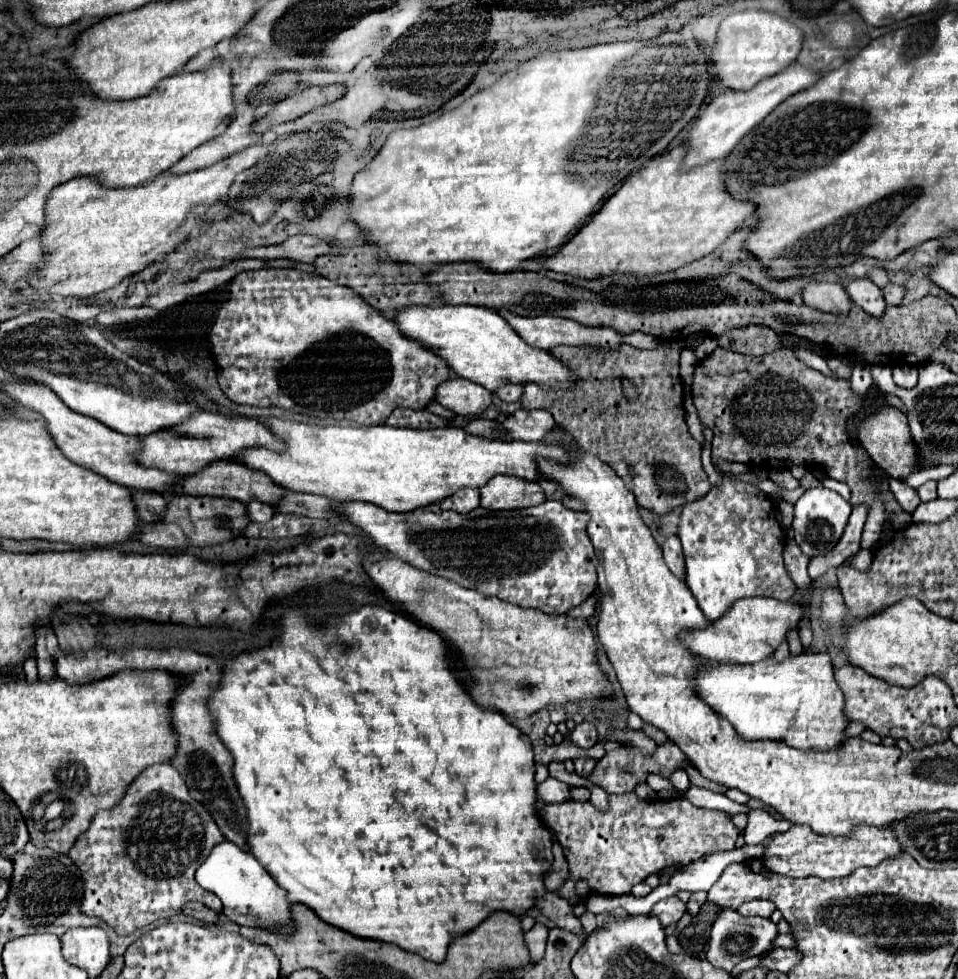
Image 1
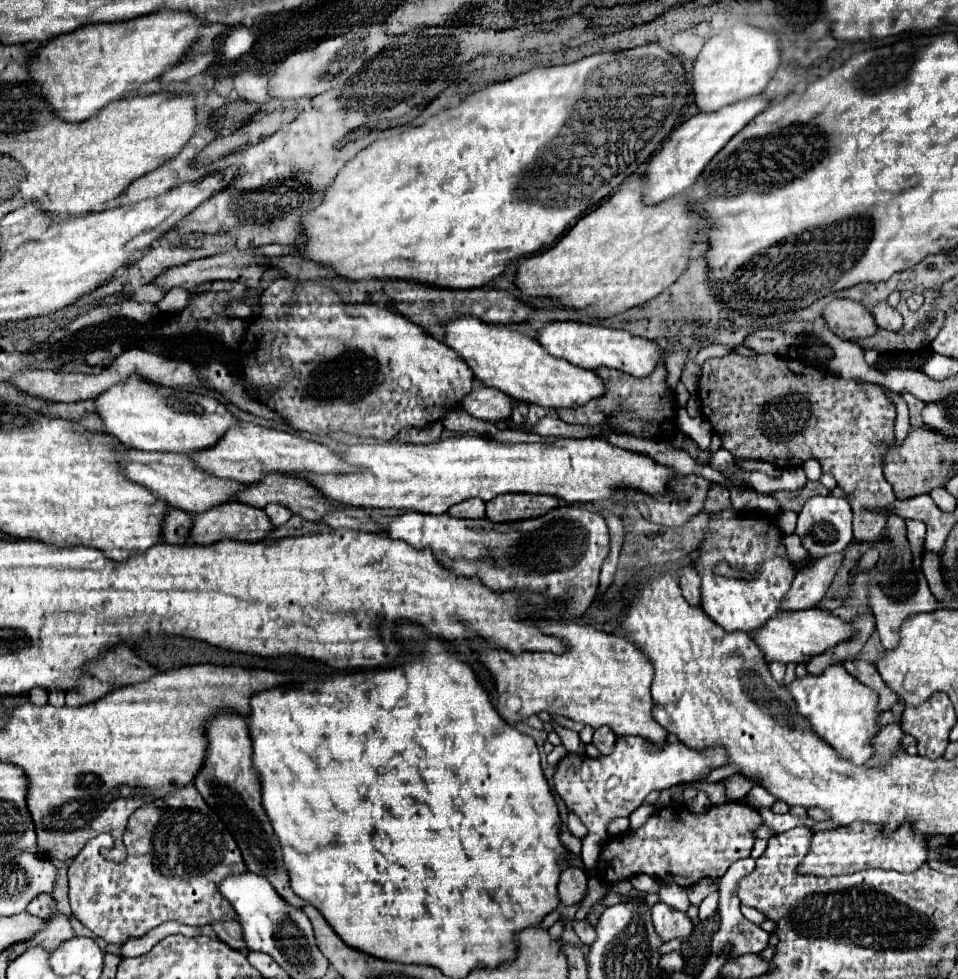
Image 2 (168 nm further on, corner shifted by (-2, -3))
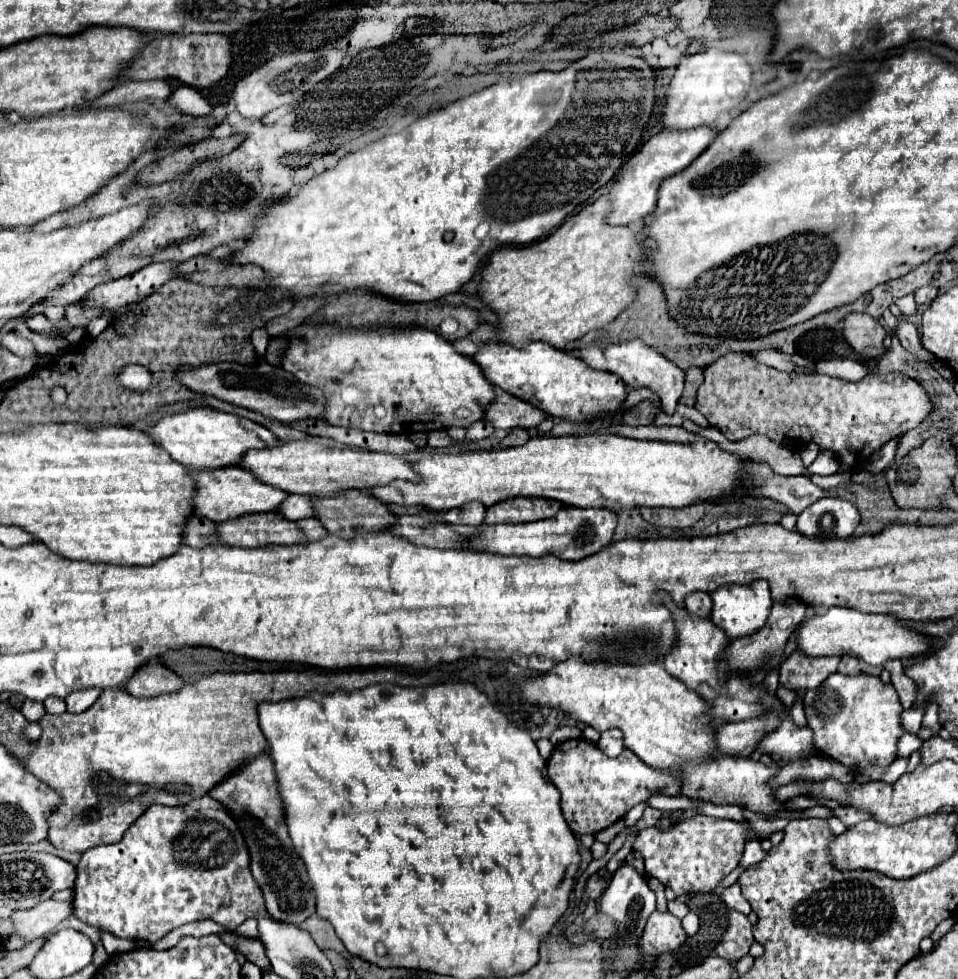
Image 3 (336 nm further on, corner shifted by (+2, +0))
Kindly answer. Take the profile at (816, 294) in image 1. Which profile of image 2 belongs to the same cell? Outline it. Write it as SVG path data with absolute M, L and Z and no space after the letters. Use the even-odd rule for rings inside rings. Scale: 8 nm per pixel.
M833 299L823 309L827 327L841 339L863 339L875 333L875 319L867 307L853 299Z

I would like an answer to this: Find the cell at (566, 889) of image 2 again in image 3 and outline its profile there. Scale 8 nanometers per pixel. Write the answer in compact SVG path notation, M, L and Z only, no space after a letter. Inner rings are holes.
M593 874L593 876L589 878L587 894L589 894L593 900L597 900L597 898L601 898L601 894L603 894L603 888L607 888L607 884L605 884L605 878L603 878L603 876L599 876L599 874Z

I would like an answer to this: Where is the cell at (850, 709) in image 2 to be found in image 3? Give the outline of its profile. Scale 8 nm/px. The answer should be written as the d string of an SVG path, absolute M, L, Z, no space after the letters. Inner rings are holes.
M831 674L819 688L805 692L805 716L815 734L815 750L855 770L895 762L897 742L905 734L901 712L903 706L893 684L883 684L869 674Z

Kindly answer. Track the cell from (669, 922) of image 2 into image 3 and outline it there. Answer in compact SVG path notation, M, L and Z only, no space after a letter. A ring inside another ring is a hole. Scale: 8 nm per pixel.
M653 912L647 920L645 932L639 938L639 948L647 958L657 958L665 952L677 950L685 942L685 930L681 920L669 912Z

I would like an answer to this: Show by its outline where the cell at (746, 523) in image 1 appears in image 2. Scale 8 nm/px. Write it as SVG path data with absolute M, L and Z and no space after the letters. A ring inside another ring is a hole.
M727 507L719 513L711 513L707 519L707 527L705 527L705 537L699 543L697 549L697 559L695 559L695 571L701 577L701 609L723 629L727 631L751 631L759 625L763 625L771 615L775 615L781 609L781 603L787 595L787 591L791 589L791 583L795 579L795 569L793 563L789 563L785 559L785 547L783 547L783 537L781 531L777 529L773 519L763 519L763 517L753 517L753 515L739 515L735 511L735 507ZM719 563L727 563L731 569L735 571L743 571L749 577L723 577L723 575L715 575L715 567Z

